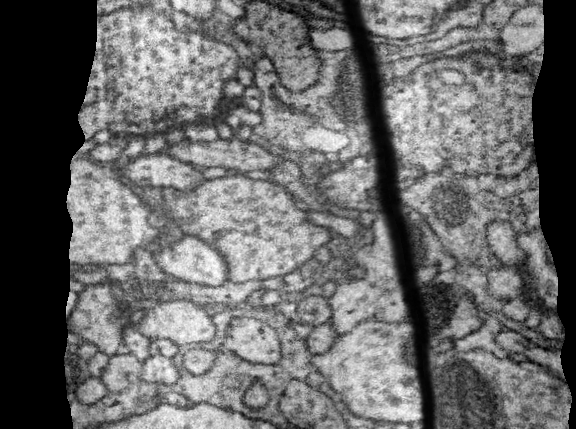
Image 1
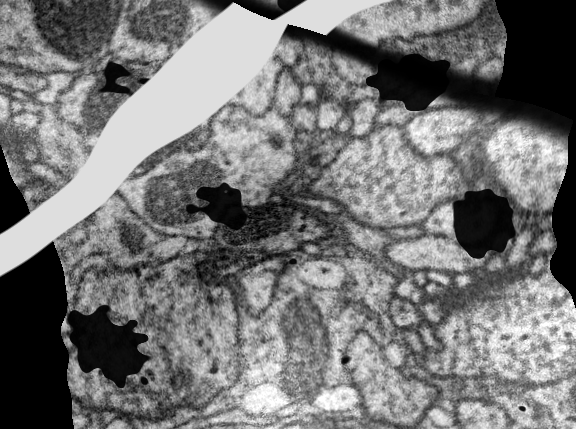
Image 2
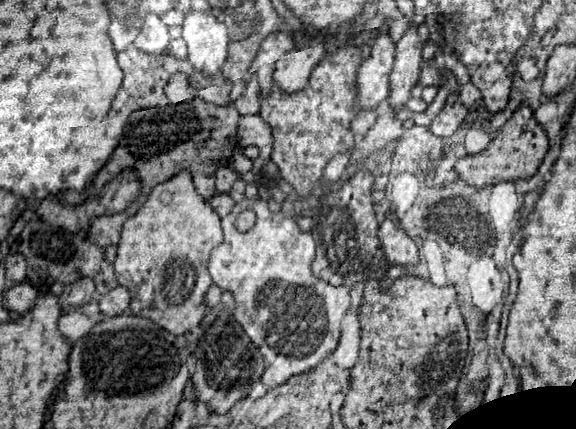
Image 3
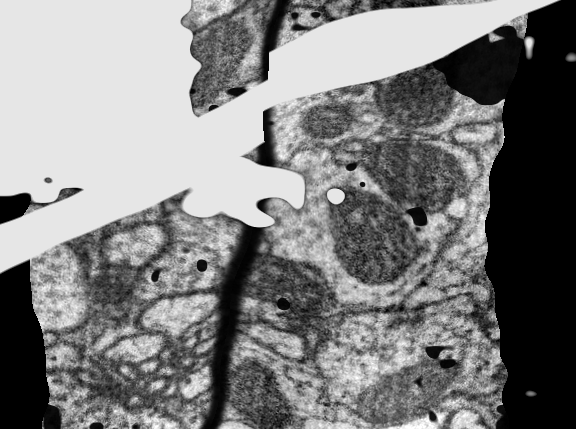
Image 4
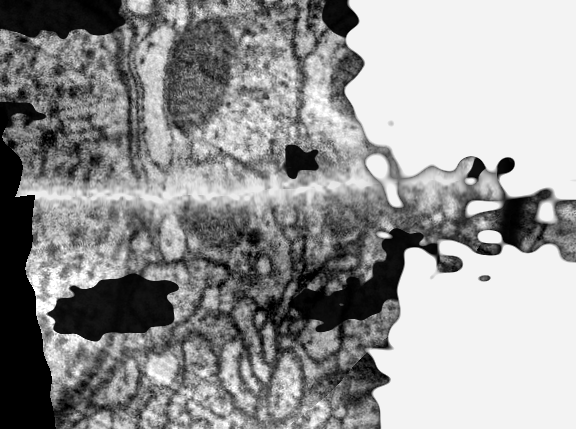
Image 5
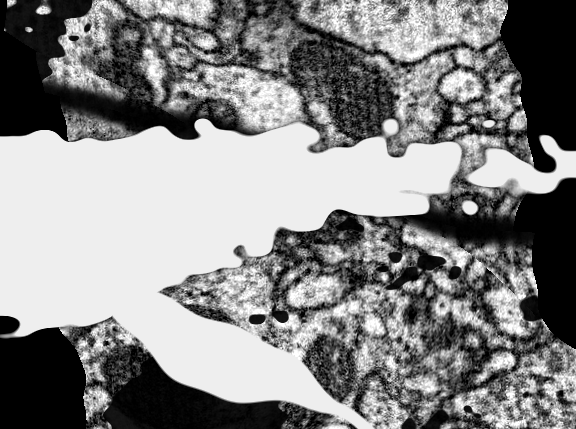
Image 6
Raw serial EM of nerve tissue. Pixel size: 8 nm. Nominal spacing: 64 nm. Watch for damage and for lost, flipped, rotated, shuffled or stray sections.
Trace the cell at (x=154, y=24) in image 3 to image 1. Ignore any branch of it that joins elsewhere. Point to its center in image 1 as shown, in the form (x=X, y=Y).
(x=158, y=368)

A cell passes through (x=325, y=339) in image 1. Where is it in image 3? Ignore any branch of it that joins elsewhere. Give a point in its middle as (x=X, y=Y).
(x=223, y=204)

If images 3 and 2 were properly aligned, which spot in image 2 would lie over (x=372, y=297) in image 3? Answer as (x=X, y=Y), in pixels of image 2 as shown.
(x=209, y=261)

